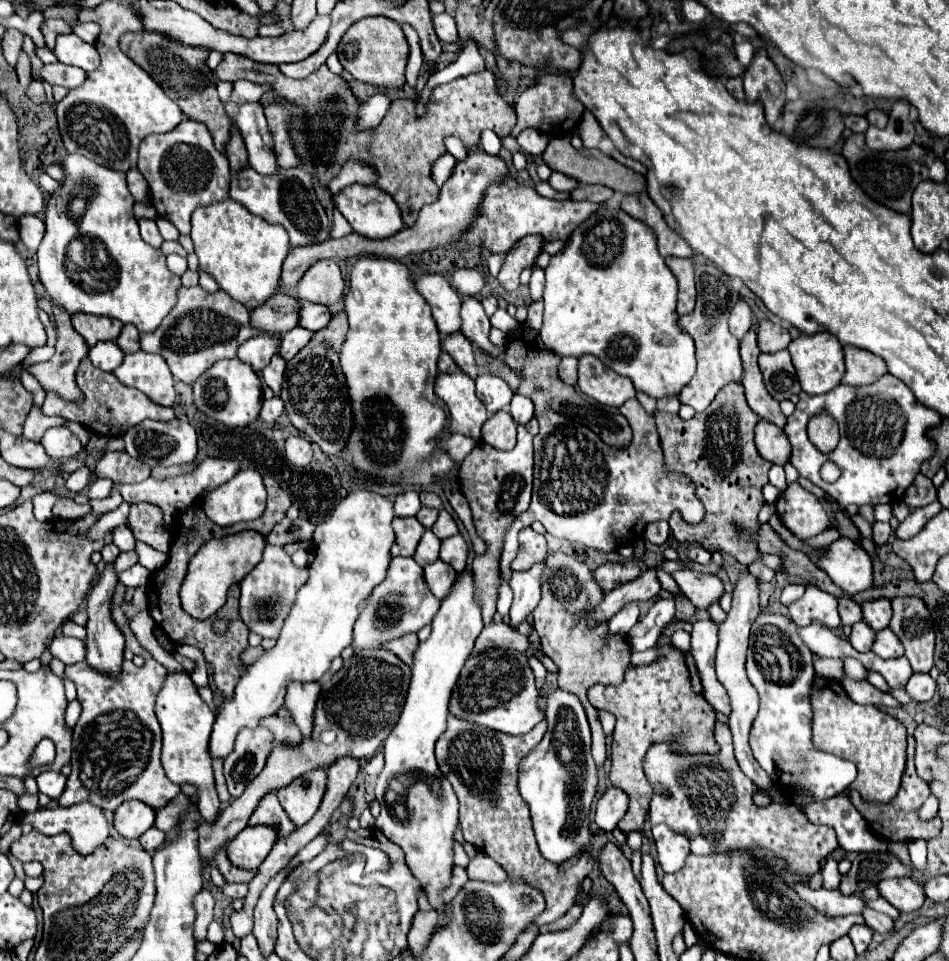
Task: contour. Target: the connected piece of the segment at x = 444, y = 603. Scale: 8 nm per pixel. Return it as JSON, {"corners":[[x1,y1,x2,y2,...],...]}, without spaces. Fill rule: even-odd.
{"corners":[[463,570,457,574,453,588,441,600,441,608,433,618,431,636,419,644,413,666,411,686,407,692,405,708,399,722,383,742,385,768,377,776,375,794,381,804,377,828,405,852,407,866,421,882,429,902,437,912,445,912,445,902,437,896,439,890,449,886,453,866,453,832,457,826,457,796,449,780,441,774,435,762,435,742,445,732,447,704,459,672,473,652,475,640,483,630,481,604,475,598,473,572],[407,792,407,796,405,796],[393,806,405,806,405,820,397,818]]}

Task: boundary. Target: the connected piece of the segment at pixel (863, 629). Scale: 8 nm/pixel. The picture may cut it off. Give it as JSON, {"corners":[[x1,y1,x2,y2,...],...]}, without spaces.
{"corners":[[857,622,853,624,853,632,849,636,849,642,855,650,859,652,869,652,871,650,871,644,875,640,875,632,865,624,865,622]]}

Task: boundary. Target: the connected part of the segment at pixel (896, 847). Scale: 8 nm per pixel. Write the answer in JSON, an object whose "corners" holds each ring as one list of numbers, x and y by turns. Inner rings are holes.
{"corners":[[891,842,889,844,889,852,893,856,897,856,901,860,901,864,909,864,909,868,913,868,913,872,917,872,917,868,913,866,913,862,909,860,909,852,907,852,907,844,901,844,901,842]]}

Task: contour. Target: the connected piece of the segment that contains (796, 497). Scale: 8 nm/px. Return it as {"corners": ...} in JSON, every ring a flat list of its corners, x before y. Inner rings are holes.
{"corners":[[793,482,775,502,777,516,797,538,811,538,823,532,831,520,823,504,805,490,799,482]]}

